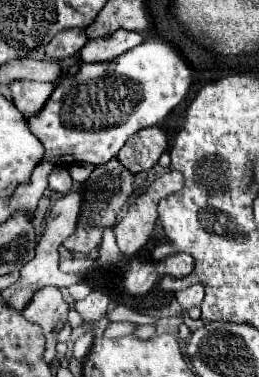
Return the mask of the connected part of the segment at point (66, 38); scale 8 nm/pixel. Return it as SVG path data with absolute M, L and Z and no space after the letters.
M67 29L67 31L61 31L45 47L45 53L49 59L65 59L75 55L83 47L83 43L87 43L87 35L83 29Z

